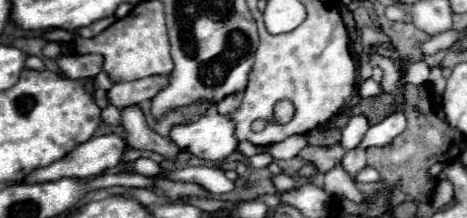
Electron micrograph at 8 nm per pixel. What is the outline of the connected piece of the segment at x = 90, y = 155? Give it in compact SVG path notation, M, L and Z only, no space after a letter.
M97 135L77 145L63 159L47 167L37 167L23 179L23 183L45 183L63 177L73 177L73 179L97 177L103 171L119 165L123 151L125 151L125 143L121 137Z

